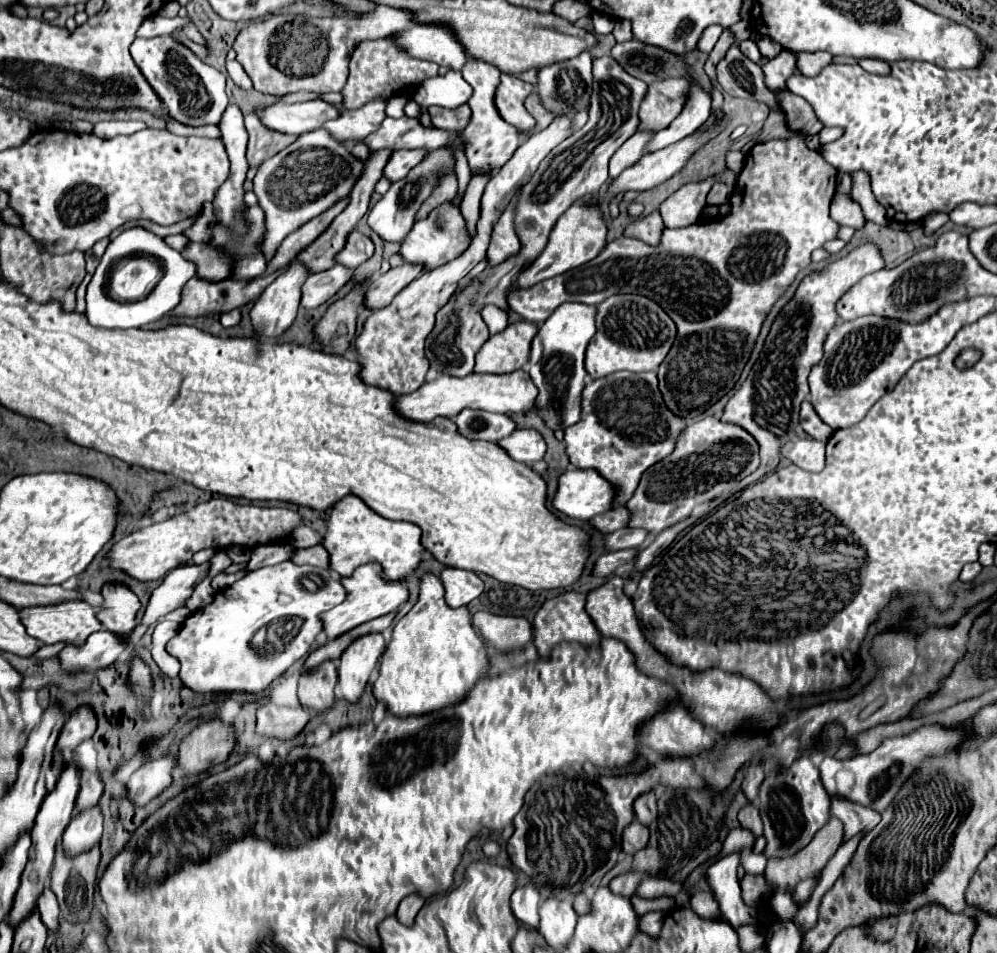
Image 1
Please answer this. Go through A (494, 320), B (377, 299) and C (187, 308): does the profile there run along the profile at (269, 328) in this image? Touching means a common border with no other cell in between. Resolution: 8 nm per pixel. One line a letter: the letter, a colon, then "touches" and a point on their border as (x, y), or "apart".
A: apart
B: apart
C: touches (266, 286)

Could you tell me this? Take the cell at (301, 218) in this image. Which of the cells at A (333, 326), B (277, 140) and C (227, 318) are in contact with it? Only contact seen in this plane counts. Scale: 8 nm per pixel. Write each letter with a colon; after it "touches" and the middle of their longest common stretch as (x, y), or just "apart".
A: apart
B: touches (277, 152)
C: apart

